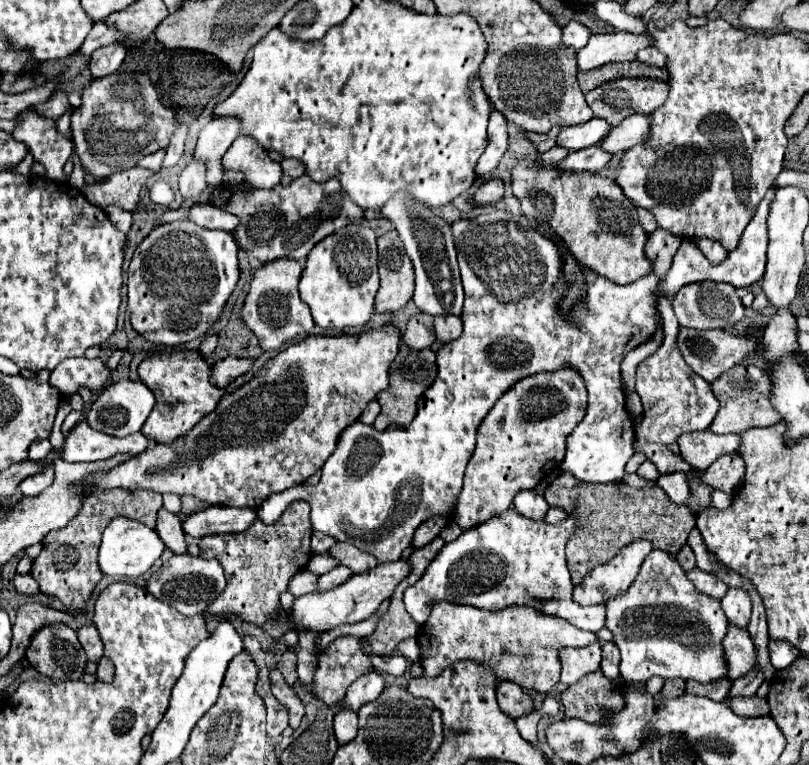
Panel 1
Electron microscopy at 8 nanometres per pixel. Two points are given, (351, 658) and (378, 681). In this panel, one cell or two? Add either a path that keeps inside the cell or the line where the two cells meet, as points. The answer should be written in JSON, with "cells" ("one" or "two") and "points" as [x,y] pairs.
{"cells":"two","points":[[339,705],[339,703],[346,697],[347,689],[357,679],[360,679],[364,674],[367,674],[368,672],[374,671]]}

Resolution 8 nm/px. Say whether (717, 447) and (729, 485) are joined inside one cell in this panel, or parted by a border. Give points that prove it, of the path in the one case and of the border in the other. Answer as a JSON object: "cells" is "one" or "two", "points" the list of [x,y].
{"cells":"two","points":[[704,471],[706,470],[706,468],[709,468],[714,462],[716,462],[716,460],[722,458],[722,456],[727,456],[738,452]]}

